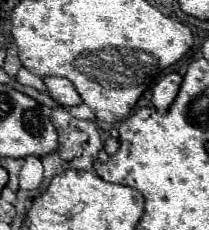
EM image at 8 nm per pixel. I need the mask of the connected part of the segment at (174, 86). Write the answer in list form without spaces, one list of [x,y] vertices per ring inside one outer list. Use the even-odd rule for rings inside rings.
[[[176,71],[164,75],[156,83],[156,87],[152,89],[151,102],[154,103],[154,107],[158,111],[166,111],[168,109],[168,105],[174,101],[174,97],[176,97],[176,93],[180,89],[180,83],[182,83],[182,75],[176,73]]]

